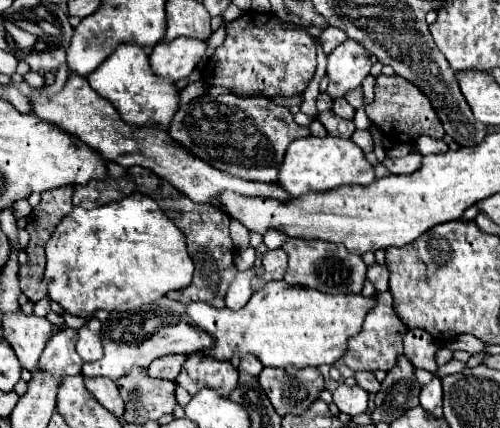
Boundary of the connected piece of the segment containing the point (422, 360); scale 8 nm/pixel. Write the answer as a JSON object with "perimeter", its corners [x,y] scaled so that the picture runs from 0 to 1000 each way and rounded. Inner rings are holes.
{"perimeter":[[[820,769],[808,787],[808,829],[812,839],[836,857],[868,871],[876,862],[870,825],[880,806],[870,792],[844,769]]]}

